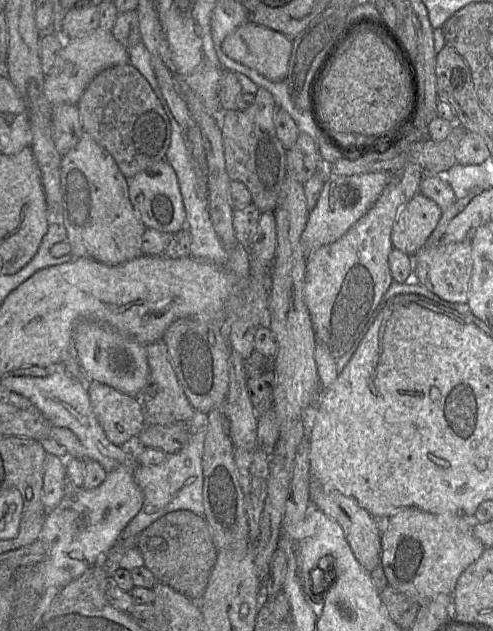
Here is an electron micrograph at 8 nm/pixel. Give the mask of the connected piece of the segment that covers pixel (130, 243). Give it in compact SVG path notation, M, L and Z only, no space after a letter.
M85 132L78 143L61 157L62 223L75 258L90 258L106 265L119 265L143 255L141 242L147 228L130 202L128 184L129 180L121 173L113 157Z

